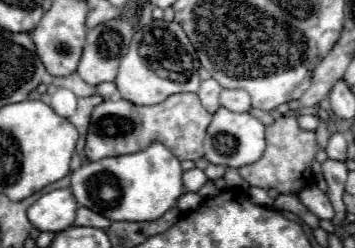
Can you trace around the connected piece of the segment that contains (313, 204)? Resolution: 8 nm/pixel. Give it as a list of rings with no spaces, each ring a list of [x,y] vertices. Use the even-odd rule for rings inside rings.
[[[315,184],[307,186],[301,194],[299,194],[299,200],[321,220],[333,220],[335,216],[335,210],[327,198],[325,192],[321,192]]]

